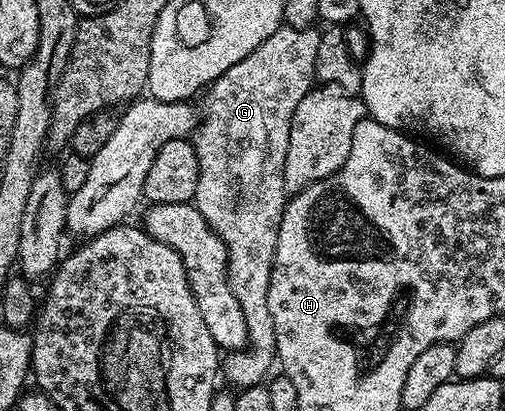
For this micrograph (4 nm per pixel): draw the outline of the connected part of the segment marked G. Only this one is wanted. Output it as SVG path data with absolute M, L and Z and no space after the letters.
M281 27L263 41L242 63L234 63L230 71L221 76L206 90L208 102L202 105L202 120L194 130L196 147L196 210L206 223L222 239L228 252L228 282L242 307L242 315L248 328L249 351L232 351L223 358L222 377L237 390L249 389L261 384L269 376L268 368L276 357L274 319L270 319L270 275L276 262L278 231L282 223L286 194L284 191L284 164L290 143L290 127L298 103L314 87L316 60L320 33L315 28L289 29Z

